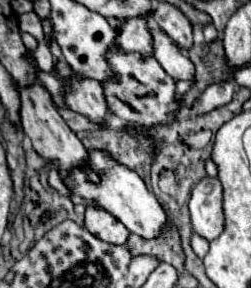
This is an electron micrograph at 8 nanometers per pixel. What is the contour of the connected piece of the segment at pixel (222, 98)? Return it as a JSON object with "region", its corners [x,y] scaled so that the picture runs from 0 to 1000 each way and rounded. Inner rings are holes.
{"region":[[[888,281],[888,288],[833,295],[801,323],[801,337],[793,337],[793,378],[785,378],[785,392],[793,399],[801,392],[833,392],[833,385],[849,385],[849,378],[912,358],[920,337],[928,337],[928,323],[936,323],[936,288],[928,281]]]}

